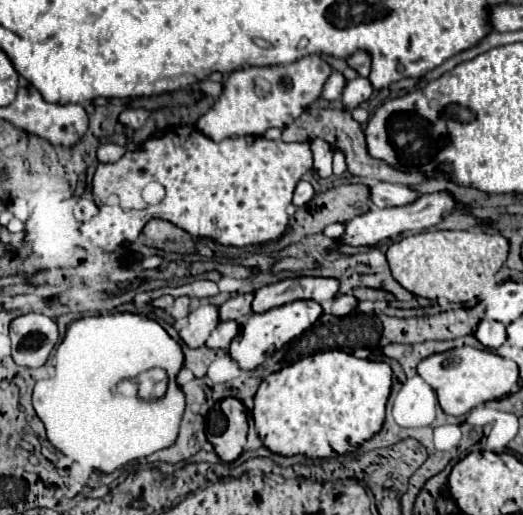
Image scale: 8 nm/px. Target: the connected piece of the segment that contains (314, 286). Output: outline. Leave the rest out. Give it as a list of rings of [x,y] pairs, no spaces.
[[[295,277],[281,279],[277,283],[269,283],[255,293],[253,311],[265,313],[273,307],[297,301],[297,299],[313,299],[319,303],[333,301],[339,291],[339,279],[335,277]]]

